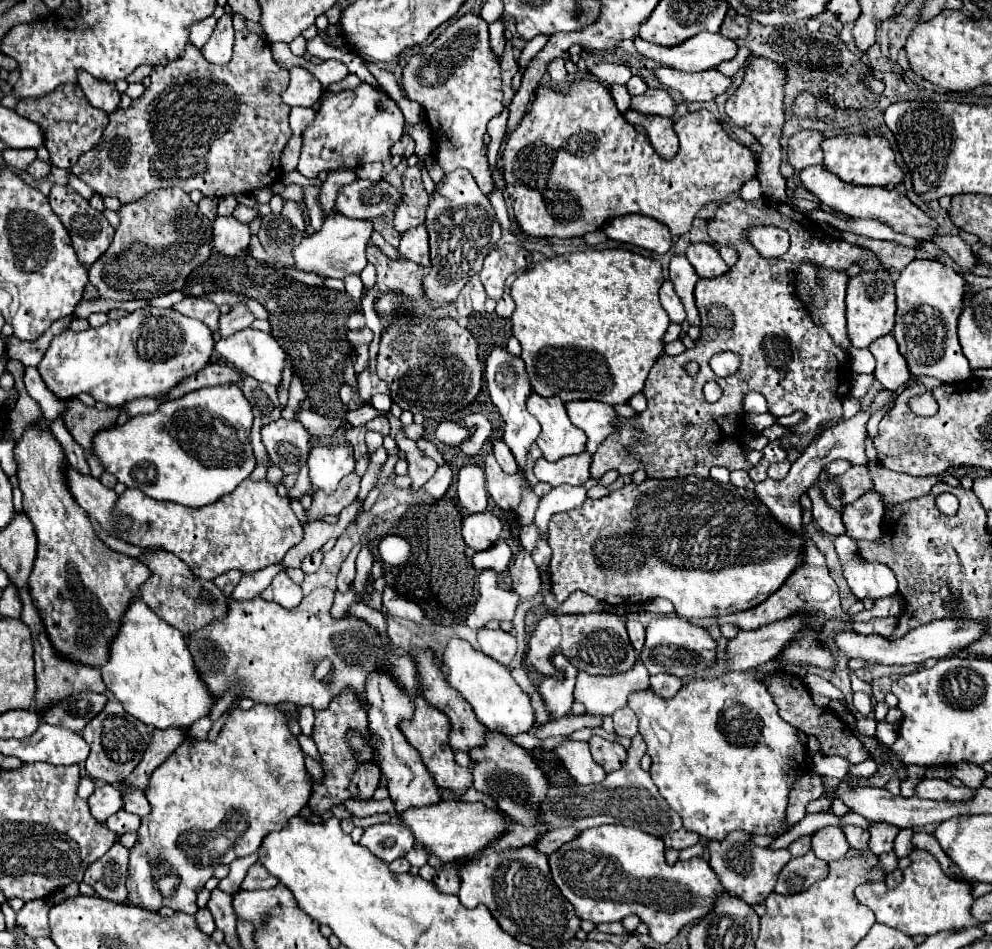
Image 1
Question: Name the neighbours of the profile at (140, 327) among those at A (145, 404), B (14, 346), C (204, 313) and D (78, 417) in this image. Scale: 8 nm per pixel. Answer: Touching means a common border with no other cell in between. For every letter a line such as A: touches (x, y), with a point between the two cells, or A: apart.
A: touches (139, 397)
B: touches (48, 345)
C: touches (195, 319)
D: touches (109, 405)

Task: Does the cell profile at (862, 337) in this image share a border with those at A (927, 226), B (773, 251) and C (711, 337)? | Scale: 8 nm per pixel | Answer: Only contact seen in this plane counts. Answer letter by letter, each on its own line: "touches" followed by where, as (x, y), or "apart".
A: apart
B: apart
C: touches (871, 269)

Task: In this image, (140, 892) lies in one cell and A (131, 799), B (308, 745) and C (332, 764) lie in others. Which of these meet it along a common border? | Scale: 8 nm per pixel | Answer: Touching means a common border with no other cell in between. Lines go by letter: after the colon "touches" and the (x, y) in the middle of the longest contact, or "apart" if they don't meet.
A: touches (148, 803)
B: touches (300, 745)
C: touches (310, 794)

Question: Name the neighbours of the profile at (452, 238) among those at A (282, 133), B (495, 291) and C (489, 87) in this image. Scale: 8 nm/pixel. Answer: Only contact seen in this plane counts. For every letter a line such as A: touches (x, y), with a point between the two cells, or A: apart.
A: apart
B: touches (485, 257)
C: touches (472, 177)

